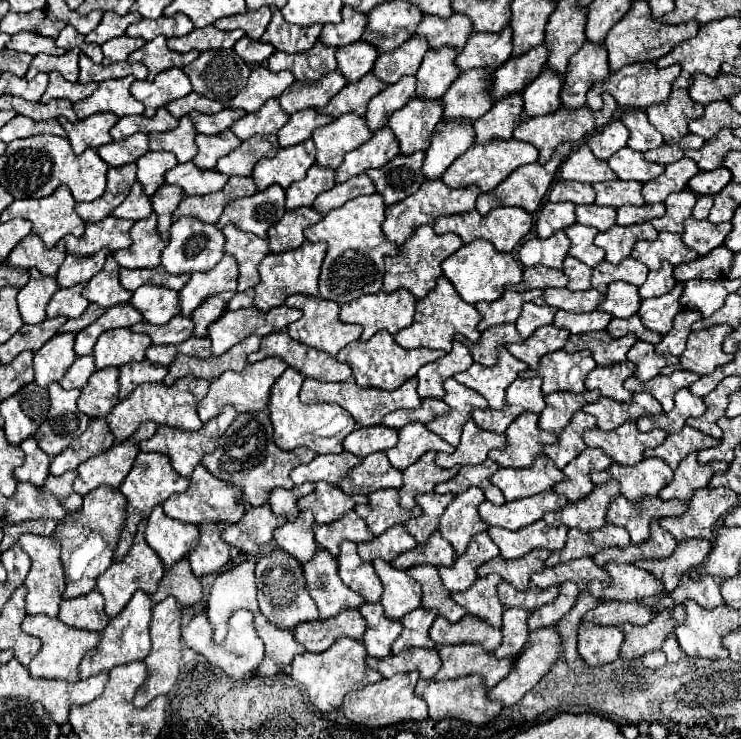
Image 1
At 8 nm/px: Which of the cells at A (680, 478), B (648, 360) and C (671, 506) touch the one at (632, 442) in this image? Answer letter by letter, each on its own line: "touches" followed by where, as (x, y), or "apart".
A: apart
B: apart
C: apart

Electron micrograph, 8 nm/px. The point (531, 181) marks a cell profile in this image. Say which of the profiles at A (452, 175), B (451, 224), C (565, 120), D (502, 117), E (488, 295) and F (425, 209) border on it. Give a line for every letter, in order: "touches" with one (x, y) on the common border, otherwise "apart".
A: touches (508, 176)
B: touches (504, 206)
C: touches (553, 152)
D: apart
E: apart
F: touches (476, 200)

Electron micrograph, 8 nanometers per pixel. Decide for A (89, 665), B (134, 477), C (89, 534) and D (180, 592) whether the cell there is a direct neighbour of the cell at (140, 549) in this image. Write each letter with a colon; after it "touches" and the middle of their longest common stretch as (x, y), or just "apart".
A: touches (129, 600)
B: touches (133, 540)
C: touches (100, 574)
D: touches (158, 582)

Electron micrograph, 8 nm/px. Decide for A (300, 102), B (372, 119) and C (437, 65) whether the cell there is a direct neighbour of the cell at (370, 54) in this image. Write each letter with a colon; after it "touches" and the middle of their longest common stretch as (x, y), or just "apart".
A: touches (342, 75)
B: apart
C: apart

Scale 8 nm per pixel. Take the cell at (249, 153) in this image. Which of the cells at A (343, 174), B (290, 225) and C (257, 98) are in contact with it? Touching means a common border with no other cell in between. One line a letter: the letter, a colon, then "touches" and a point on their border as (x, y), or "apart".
A: apart
B: apart
C: apart

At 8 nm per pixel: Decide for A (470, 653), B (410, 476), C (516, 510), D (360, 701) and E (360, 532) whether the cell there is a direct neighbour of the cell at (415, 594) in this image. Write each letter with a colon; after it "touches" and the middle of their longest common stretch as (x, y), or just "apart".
A: apart
B: apart
C: apart
D: apart
E: apart

